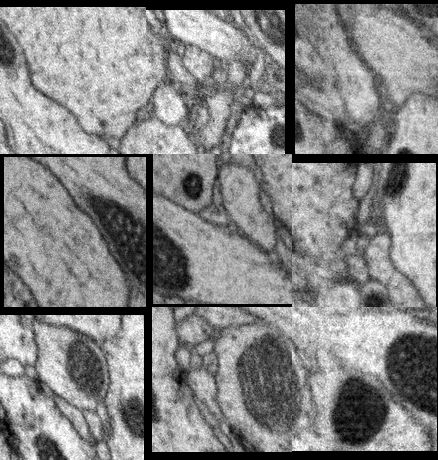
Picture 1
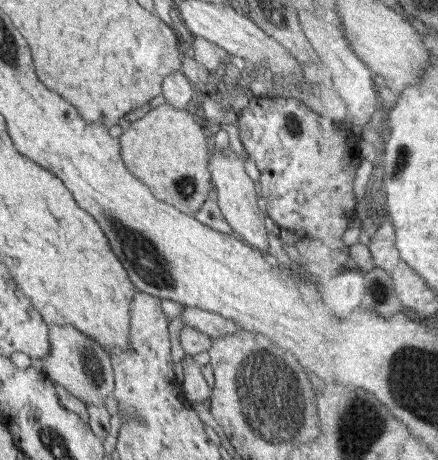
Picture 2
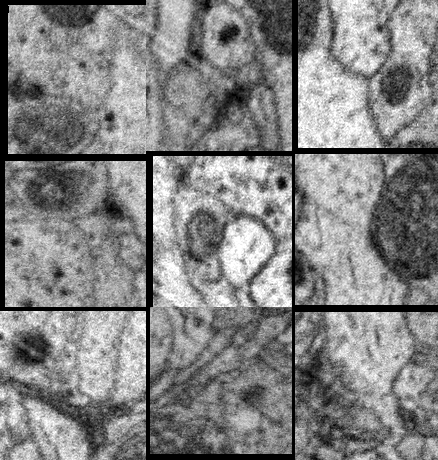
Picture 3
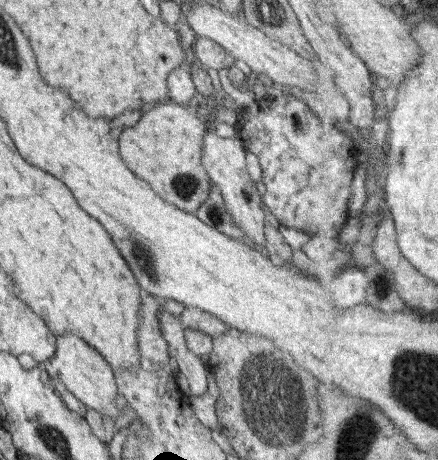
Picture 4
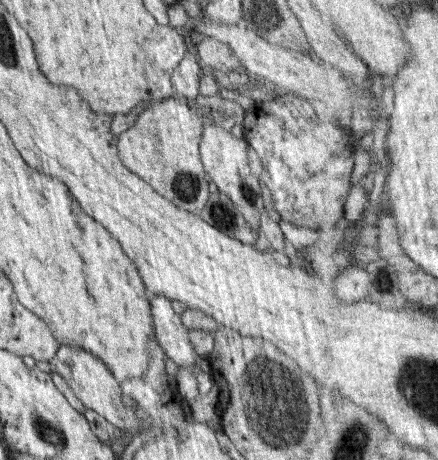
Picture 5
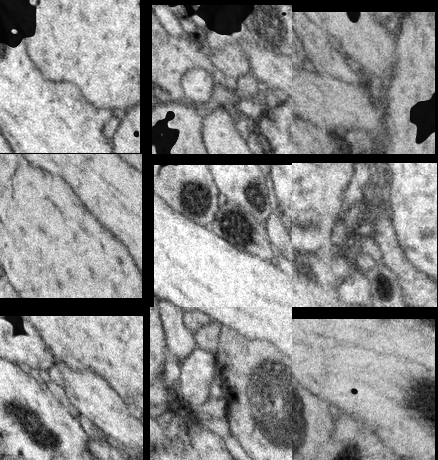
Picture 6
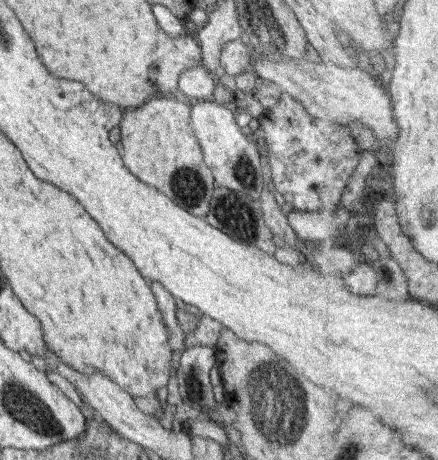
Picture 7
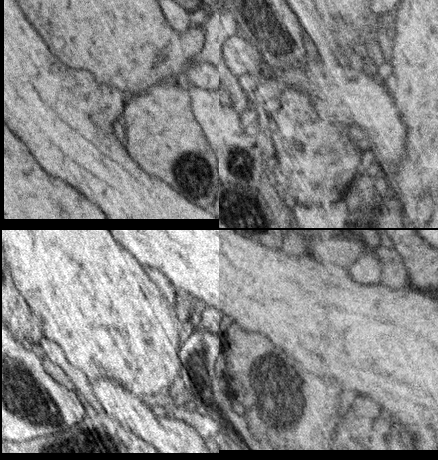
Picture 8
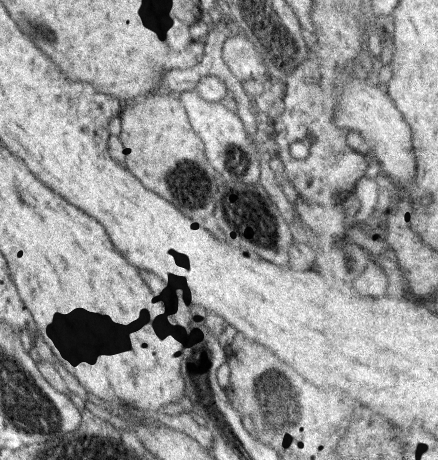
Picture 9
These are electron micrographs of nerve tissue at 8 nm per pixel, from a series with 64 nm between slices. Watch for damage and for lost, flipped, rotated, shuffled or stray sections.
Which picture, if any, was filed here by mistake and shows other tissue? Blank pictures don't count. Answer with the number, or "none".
3

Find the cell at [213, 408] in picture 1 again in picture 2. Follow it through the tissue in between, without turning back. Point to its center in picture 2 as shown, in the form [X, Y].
[197, 390]

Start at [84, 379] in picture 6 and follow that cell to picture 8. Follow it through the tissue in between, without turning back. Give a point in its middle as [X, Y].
[181, 443]

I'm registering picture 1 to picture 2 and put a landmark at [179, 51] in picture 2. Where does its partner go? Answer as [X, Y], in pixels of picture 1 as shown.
[172, 61]

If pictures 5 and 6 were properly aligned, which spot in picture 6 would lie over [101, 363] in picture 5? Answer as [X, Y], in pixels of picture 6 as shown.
[98, 372]

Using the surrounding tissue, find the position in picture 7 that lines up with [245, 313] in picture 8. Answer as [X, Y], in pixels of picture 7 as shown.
[245, 324]

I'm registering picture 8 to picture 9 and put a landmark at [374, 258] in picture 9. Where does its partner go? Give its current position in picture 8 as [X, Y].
[374, 247]

